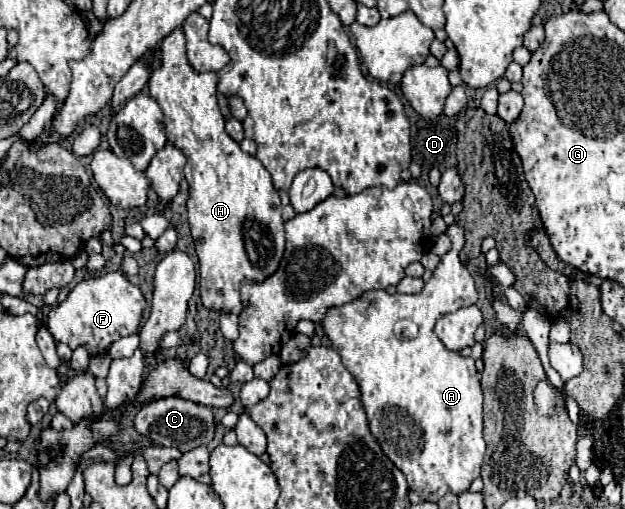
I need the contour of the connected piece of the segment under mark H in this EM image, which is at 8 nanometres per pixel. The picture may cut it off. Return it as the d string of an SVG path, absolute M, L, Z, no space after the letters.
M175 29L169 33L155 49L149 53L159 61L157 69L153 69L149 77L149 93L159 103L163 111L163 131L169 143L177 145L185 157L187 165L183 169L185 179L189 183L189 225L197 249L197 257L201 263L201 299L203 305L217 311L231 311L235 315L241 313L241 281L263 281L273 275L279 267L285 249L285 231L281 219L281 201L279 193L271 183L271 175L261 165L259 159L241 151L241 147L225 133L225 119L217 107L217 73L197 73L185 55L185 35L183 29Z

